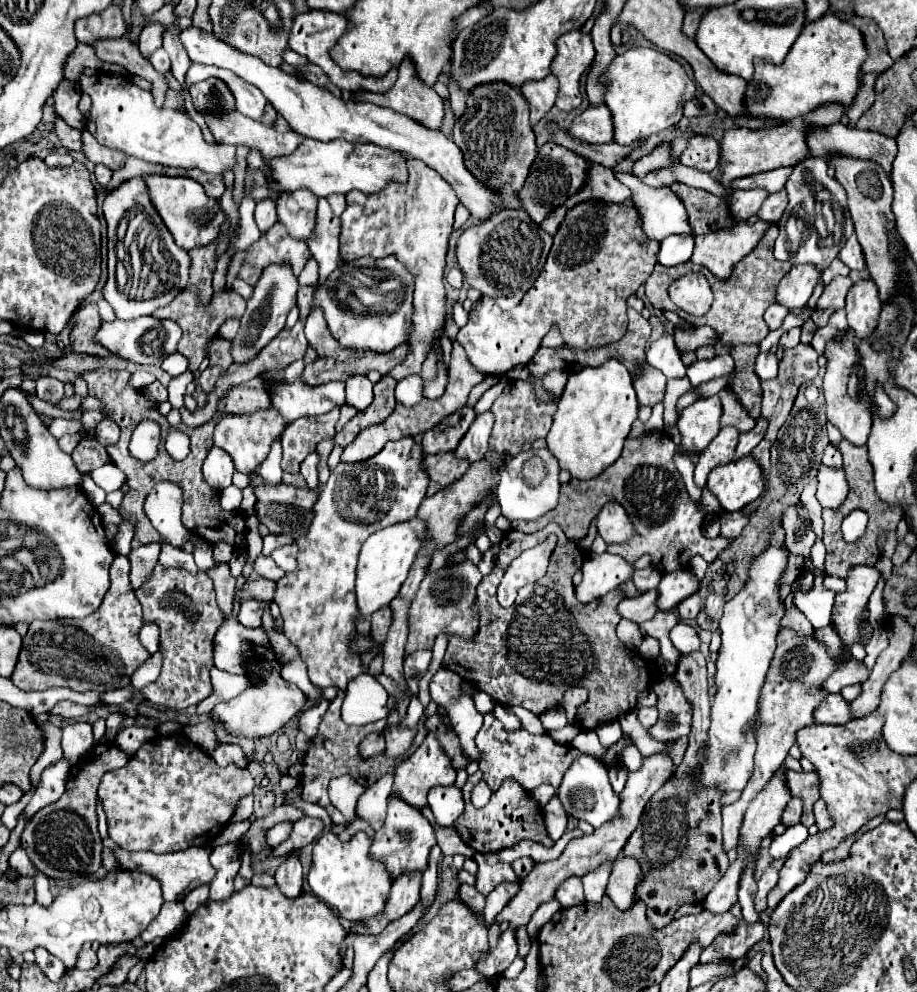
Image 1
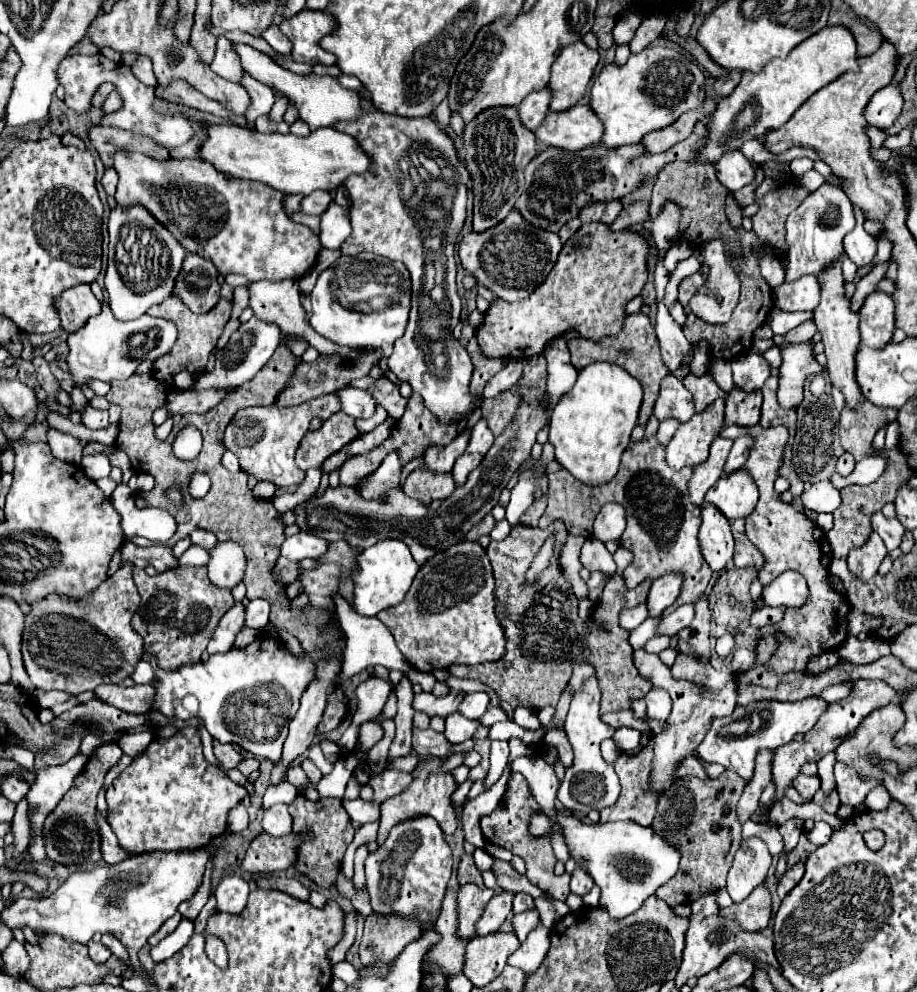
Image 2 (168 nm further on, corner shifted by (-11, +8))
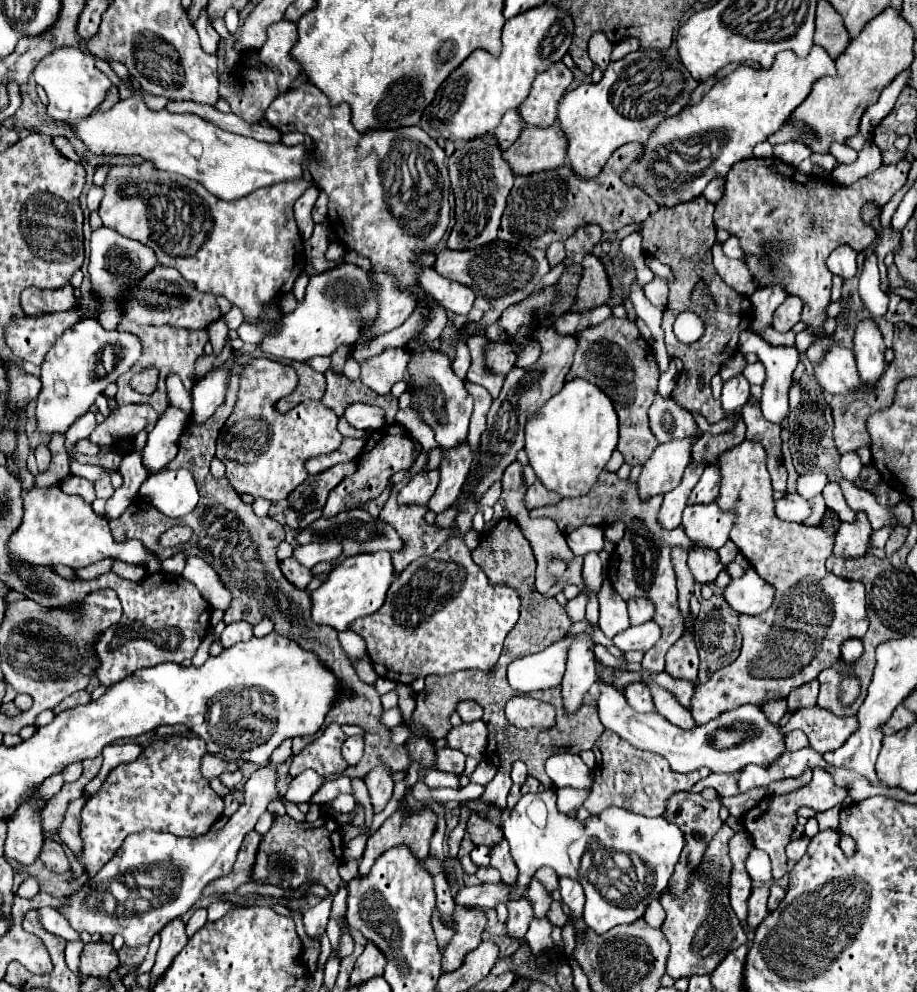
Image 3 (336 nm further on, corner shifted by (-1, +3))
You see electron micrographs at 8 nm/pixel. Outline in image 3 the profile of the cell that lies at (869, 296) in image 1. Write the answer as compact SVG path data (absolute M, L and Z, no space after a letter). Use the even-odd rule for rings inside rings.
M868 319L858 323L854 335L854 357L860 381L864 385L874 385L882 377L886 369L884 351L886 347L882 341L882 333L878 331L878 325Z

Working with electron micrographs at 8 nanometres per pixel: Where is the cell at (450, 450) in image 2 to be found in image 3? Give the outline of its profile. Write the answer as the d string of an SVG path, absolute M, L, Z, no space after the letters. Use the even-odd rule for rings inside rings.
M438 469L414 475L412 481L400 489L398 503L400 505L426 505L436 491L438 479L440 479Z

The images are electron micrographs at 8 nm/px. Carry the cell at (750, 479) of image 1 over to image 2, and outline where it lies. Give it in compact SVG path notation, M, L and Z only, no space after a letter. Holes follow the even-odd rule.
M736 470L734 474L722 476L706 494L706 500L716 504L724 512L728 520L746 518L752 514L758 502L758 486L744 470Z

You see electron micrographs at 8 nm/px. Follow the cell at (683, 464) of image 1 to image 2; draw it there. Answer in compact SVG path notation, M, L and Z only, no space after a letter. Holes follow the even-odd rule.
M702 502L702 523L698 538L702 556L710 564L712 572L720 572L730 566L734 554L734 538L730 532L730 521L710 502Z

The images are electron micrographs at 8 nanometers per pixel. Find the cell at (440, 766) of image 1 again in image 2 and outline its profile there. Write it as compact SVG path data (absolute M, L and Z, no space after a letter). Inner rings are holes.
M420 756L420 764L410 772L412 774L412 782L396 796L388 798L380 810L382 810L382 816L380 816L380 830L378 830L378 844L382 844L388 836L388 832L392 830L394 824L398 824L400 820L406 820L406 818L412 818L412 816L420 816L420 814L428 814L432 818L436 818L436 822L440 824L442 832L448 836L456 830L458 826L458 820L456 820L456 810L452 808L452 802L450 802L450 796L452 792L458 788L458 784L454 782L454 776L452 772L444 772L442 770L442 764L444 764L444 758L438 758L438 756Z

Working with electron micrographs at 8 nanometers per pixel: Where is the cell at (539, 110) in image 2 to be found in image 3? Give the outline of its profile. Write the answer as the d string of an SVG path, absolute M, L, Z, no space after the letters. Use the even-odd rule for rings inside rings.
M510 109L510 111L502 117L500 125L498 125L498 127L494 129L494 133L492 133L492 135L496 135L496 141L500 143L500 151L506 151L506 149L518 139L522 127L524 127L524 121L520 119L518 111L516 111L516 109Z

